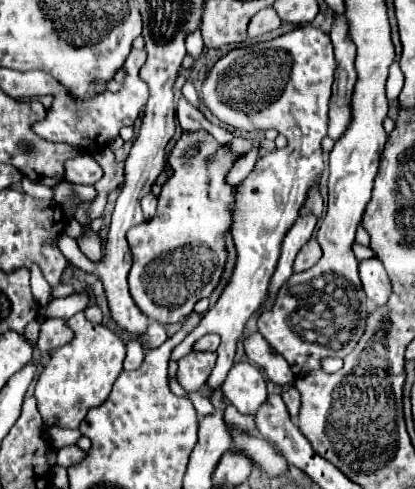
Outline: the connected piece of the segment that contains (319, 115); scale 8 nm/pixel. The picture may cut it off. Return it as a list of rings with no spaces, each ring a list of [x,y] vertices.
[[[302,25],[276,39],[236,47],[206,71],[202,97],[214,117],[248,133],[276,129],[288,139],[288,147],[258,159],[250,175],[234,187],[230,235],[236,247],[236,265],[232,277],[200,325],[172,351],[172,359],[180,359],[192,351],[192,345],[200,337],[208,333],[218,333],[222,337],[216,351],[216,367],[206,381],[204,395],[210,395],[224,383],[234,363],[236,341],[242,337],[244,323],[258,311],[268,295],[282,241],[298,219],[308,191],[322,175],[324,161],[320,141],[326,137],[328,103],[336,65],[330,35],[312,25]]]

